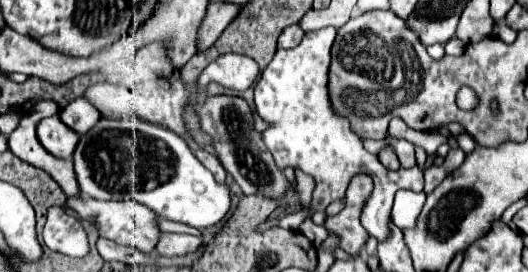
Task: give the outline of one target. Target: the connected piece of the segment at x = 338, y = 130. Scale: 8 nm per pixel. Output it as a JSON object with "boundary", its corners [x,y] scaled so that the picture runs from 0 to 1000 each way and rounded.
{"boundary":[[[606,103],[595,118],[580,118],[561,176],[527,184],[519,199],[515,228],[504,243],[481,324],[485,412],[500,449],[508,449],[508,471],[496,485],[496,515],[530,618],[564,610],[595,654],[595,772],[614,772],[625,743],[648,735],[655,721],[663,662],[674,640],[697,640],[708,669],[708,699],[689,750],[686,831],[712,882],[723,882],[723,868],[731,868],[731,809],[739,801],[750,699],[773,691],[795,706],[803,691],[803,647],[792,610],[742,632],[716,603],[716,581],[689,551],[682,507],[663,485],[659,441],[640,426],[625,397],[617,338],[617,265],[625,243],[625,176],[633,140],[636,103]]]}

